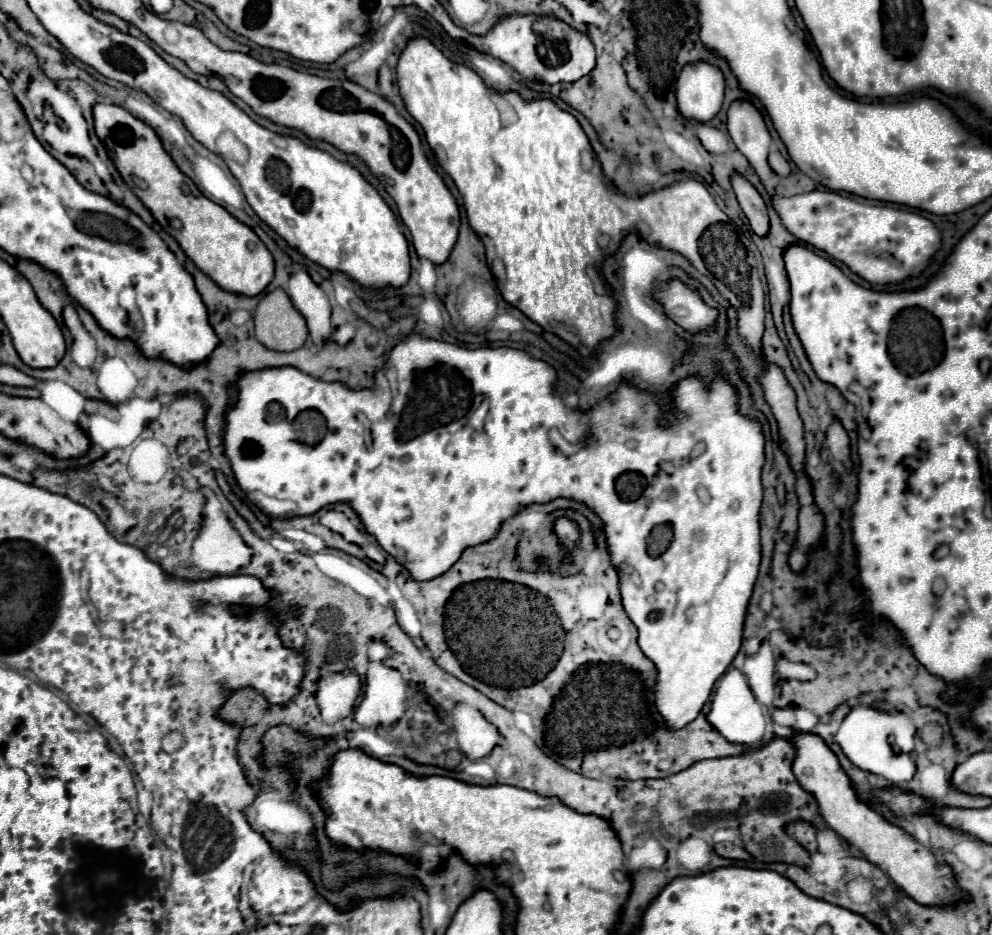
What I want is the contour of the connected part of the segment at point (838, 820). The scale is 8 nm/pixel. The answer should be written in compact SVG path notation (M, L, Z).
M791 730L787 738L795 748L793 774L801 784L801 788L817 800L819 814L831 830L835 830L849 846L857 848L865 856L865 860L887 872L887 876L919 904L925 906L951 904L957 902L959 898L965 898L965 894L955 888L955 878L951 868L939 864L933 850L913 840L899 826L887 822L867 804L859 802L855 790L851 788L849 778L845 776L845 772L841 772L837 756L831 752L831 748L823 742L821 736L801 730Z

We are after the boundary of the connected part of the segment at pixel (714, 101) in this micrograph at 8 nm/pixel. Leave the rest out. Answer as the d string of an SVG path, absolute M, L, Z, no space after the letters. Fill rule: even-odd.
M707 62L687 64L677 80L677 108L687 120L709 122L721 110L723 88L725 78L715 66Z

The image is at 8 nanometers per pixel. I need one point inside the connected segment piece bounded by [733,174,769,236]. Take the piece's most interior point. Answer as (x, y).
(754, 206)

